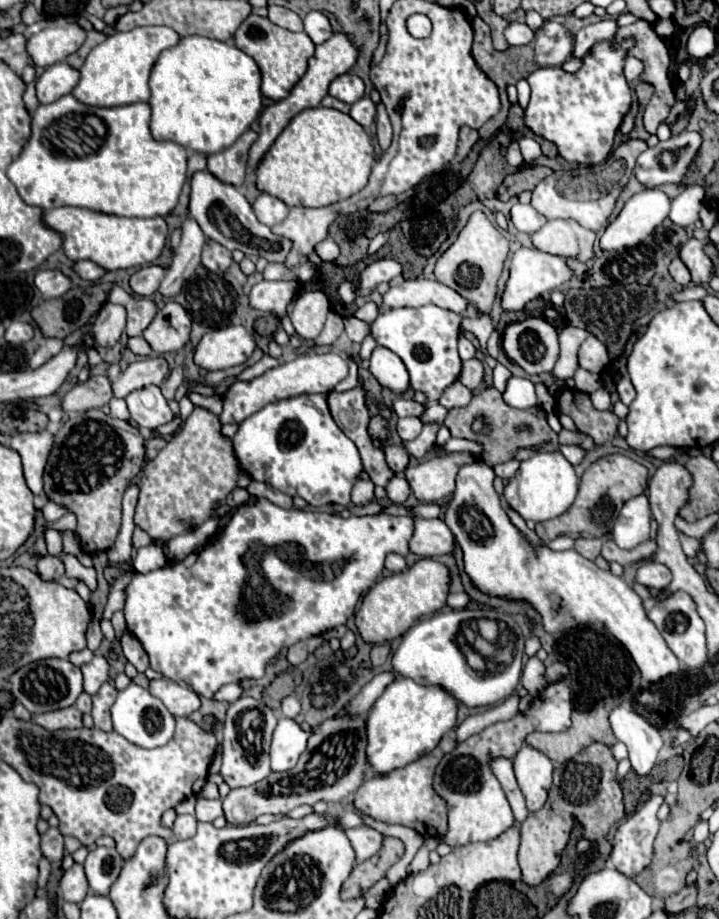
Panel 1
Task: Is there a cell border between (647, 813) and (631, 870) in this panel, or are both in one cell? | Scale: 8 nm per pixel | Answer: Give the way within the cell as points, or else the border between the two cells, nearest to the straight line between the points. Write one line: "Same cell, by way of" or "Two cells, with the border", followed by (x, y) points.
Same cell, by way of (628, 864)

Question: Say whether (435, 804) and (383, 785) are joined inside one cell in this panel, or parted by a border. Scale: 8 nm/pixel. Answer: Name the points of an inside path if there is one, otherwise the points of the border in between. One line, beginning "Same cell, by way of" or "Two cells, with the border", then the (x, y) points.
Same cell, by way of (406, 799)

